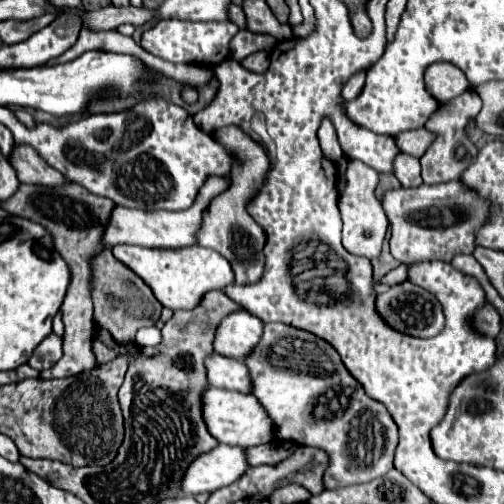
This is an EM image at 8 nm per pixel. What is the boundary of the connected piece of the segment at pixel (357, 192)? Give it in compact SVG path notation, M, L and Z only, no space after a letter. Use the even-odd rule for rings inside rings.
M350 160L348 168L344 172L346 184L342 188L340 194L338 208L342 212L342 244L350 254L356 256L366 256L366 258L376 258L376 250L382 250L382 244L386 240L386 232L388 232L388 218L382 210L380 198L376 196L376 188L378 188L378 174L366 166L364 162L358 160Z

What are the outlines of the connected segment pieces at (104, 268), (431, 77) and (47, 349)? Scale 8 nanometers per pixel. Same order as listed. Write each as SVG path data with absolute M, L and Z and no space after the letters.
M110 248L98 254L92 262L94 266L94 320L98 322L100 328L108 330L112 338L118 344L134 344L136 342L136 332L144 326L154 326L160 320L162 314L162 304L150 294L150 288L134 276L130 268L126 268L122 262L118 262Z
M436 62L429 66L424 74L427 91L439 104L461 95L468 89L468 80L454 64Z
M50 334L46 340L38 344L28 364L40 372L40 370L54 366L60 358L62 358L62 340L56 334Z

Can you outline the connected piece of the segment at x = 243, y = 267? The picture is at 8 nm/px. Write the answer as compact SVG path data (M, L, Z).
M238 126L220 128L214 132L214 138L218 142L222 142L226 148L234 150L234 154L238 156L238 160L236 160L238 166L234 166L234 170L232 170L232 180L236 180L236 182L220 198L216 198L208 210L204 210L204 224L198 234L198 244L222 254L232 264L232 270L236 274L236 284L246 286L246 284L260 282L260 278L264 274L266 234L258 226L258 222L254 222L254 218L250 218L250 214L246 212L246 206L250 204L254 194L258 194L260 186L264 186L266 174L270 170L270 158L266 154L264 146L260 142L252 140Z

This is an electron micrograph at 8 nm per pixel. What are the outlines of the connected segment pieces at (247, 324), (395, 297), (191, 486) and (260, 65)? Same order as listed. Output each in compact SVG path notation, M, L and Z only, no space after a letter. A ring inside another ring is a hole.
M238 310L236 314L226 316L218 326L214 350L222 356L244 362L246 354L250 354L260 344L262 334L264 322L246 310Z
M406 280L400 286L392 286L388 292L380 294L376 308L392 328L406 332L410 336L418 336L418 338L430 338L438 335L443 330L446 320L440 302L428 290L414 286L410 280Z
M218 444L208 454L198 456L186 470L182 482L184 494L214 492L234 484L250 468L244 448Z
M262 50L256 52L256 54L250 54L248 58L242 60L242 66L248 68L248 70L252 70L252 72L264 72L268 68L268 64L270 64L270 58Z

